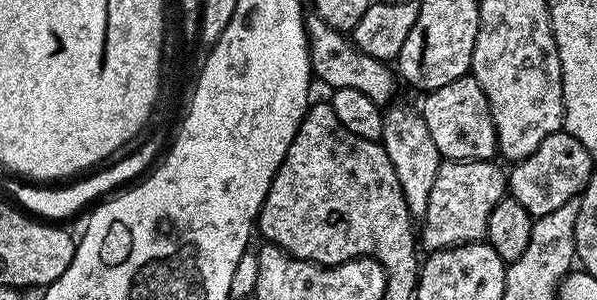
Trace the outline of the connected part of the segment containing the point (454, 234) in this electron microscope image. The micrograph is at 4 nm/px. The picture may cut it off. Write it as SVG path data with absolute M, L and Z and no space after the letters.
M442 160L431 199L419 225L419 241L426 250L450 249L453 245L468 245L485 237L491 211L507 195L507 173L493 161Z

